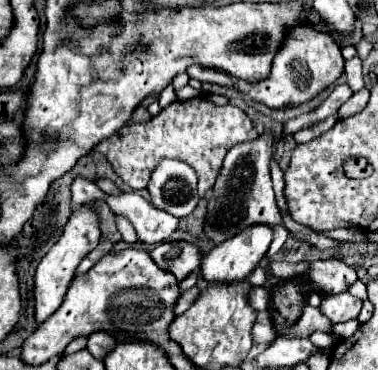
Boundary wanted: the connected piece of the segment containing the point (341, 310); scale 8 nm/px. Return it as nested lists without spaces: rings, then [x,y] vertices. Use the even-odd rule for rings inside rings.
[[[348,292],[338,294],[336,298],[324,298],[320,304],[320,312],[334,324],[358,318],[360,310],[362,310],[362,300],[350,296]]]

